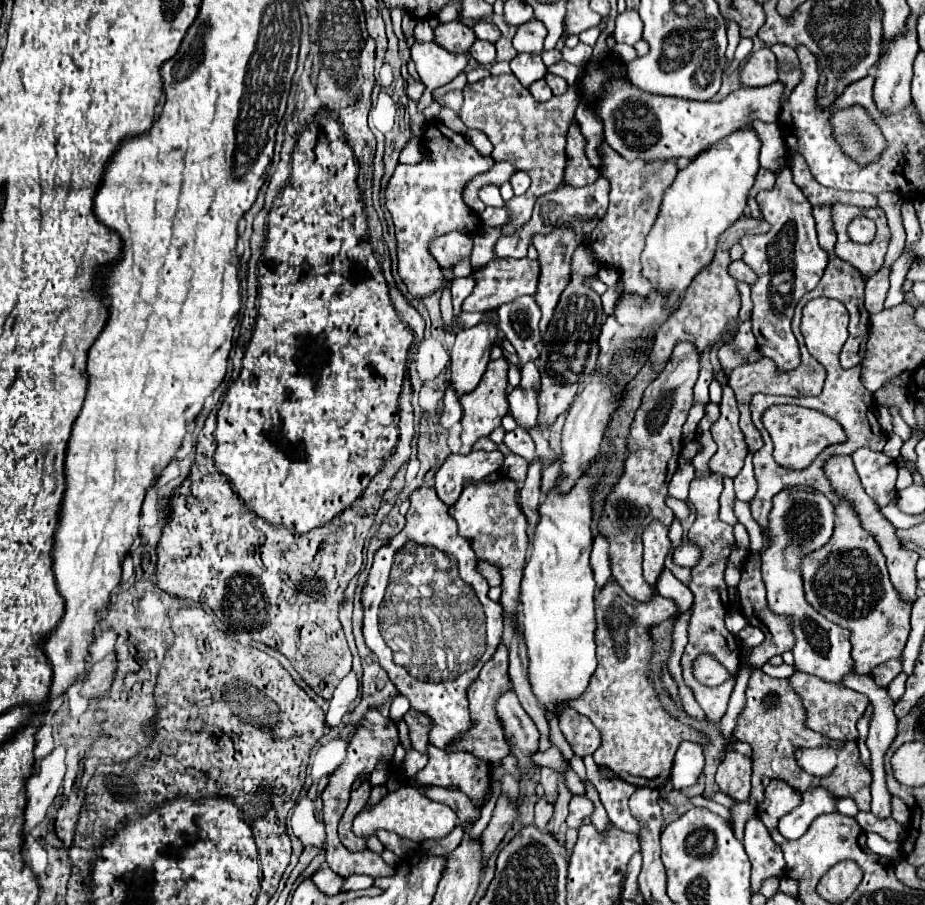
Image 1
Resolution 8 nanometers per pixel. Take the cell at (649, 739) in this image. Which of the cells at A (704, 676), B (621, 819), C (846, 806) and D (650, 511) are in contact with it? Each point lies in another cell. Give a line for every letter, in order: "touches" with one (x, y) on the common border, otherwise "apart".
A: apart
B: touches (625, 781)
C: apart
D: touches (629, 594)

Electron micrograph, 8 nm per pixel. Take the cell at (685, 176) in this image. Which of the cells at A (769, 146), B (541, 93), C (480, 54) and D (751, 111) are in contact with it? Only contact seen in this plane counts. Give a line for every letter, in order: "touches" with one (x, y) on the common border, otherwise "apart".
A: touches (760, 144)
B: apart
C: apart
D: touches (718, 141)

